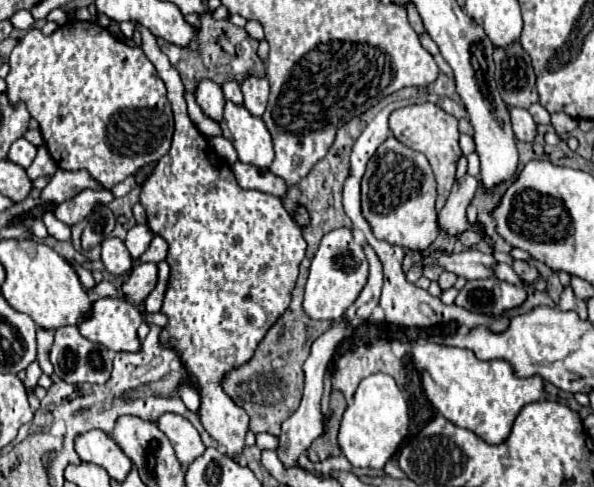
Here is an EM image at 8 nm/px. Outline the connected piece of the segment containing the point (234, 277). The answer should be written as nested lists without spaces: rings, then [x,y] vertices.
[[[148,29],[138,31],[142,31],[142,51],[156,65],[158,75],[166,83],[176,123],[170,151],[158,161],[154,173],[146,179],[140,193],[140,203],[148,215],[148,227],[156,235],[164,237],[170,245],[166,261],[170,263],[170,271],[174,271],[162,305],[162,313],[168,315],[168,325],[162,331],[162,343],[172,345],[180,353],[188,373],[196,377],[196,385],[202,399],[200,421],[208,435],[220,447],[224,447],[222,451],[234,459],[244,449],[248,413],[240,409],[222,391],[220,381],[230,369],[240,367],[254,355],[266,331],[288,309],[290,293],[298,277],[298,265],[306,253],[306,241],[302,237],[300,227],[294,225],[292,217],[286,213],[278,197],[260,191],[244,191],[238,185],[230,165],[214,153],[206,137],[188,117],[184,85],[180,81],[178,71],[170,65],[168,57],[158,49],[156,37],[150,35]]]

